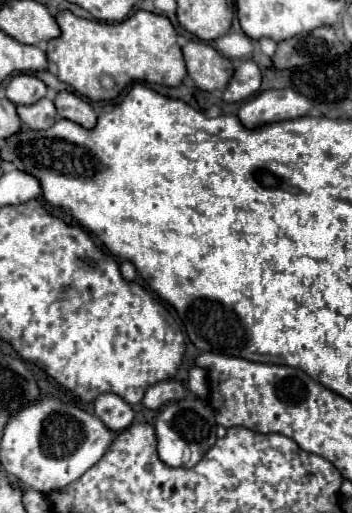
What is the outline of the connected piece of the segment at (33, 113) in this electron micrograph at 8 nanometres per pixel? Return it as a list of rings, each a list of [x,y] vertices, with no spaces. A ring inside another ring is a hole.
[[[45,97],[33,105],[17,105],[17,115],[31,129],[47,129],[57,119],[57,111],[55,111],[53,101],[49,101]]]

